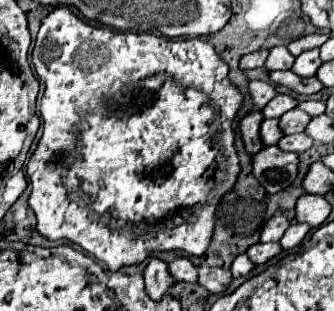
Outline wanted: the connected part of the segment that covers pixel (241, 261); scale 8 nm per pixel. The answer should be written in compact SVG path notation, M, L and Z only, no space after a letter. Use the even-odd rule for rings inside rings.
M236 255L230 265L230 271L232 271L232 277L242 277L242 275L250 273L252 267L254 267L254 263L246 255Z

